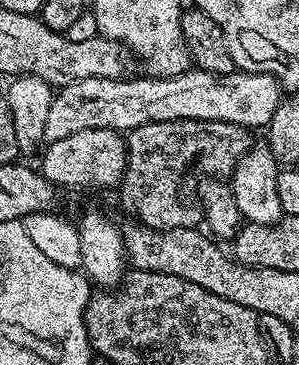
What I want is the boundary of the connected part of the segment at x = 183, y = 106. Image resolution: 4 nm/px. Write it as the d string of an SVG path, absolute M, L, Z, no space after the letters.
M190 68L175 78L140 77L92 78L60 87L51 100L51 112L47 112L45 142L63 140L63 136L75 136L75 132L128 132L143 124L179 120L226 122L246 128L265 128L283 101L281 86L266 74L234 72L216 75L215 72Z

